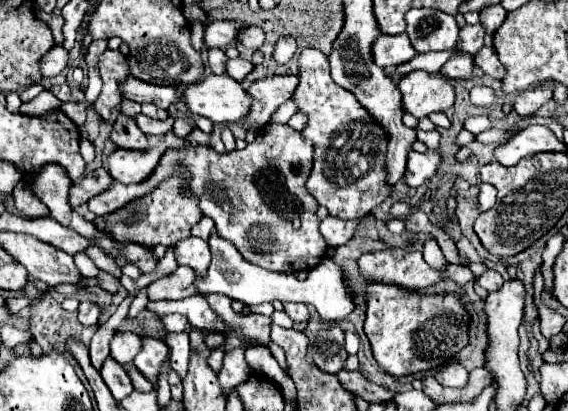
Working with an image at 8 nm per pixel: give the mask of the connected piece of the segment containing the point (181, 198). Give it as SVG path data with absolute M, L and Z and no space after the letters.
M179 168L177 174L171 174L165 178L153 192L135 198L133 202L127 202L123 208L115 210L113 214L95 218L93 224L97 230L105 230L107 234L113 234L113 238L119 238L121 246L135 242L147 248L153 248L157 244L171 246L181 238L189 238L189 230L193 224L197 224L203 218L199 210L197 198L189 192L189 174L185 168Z

